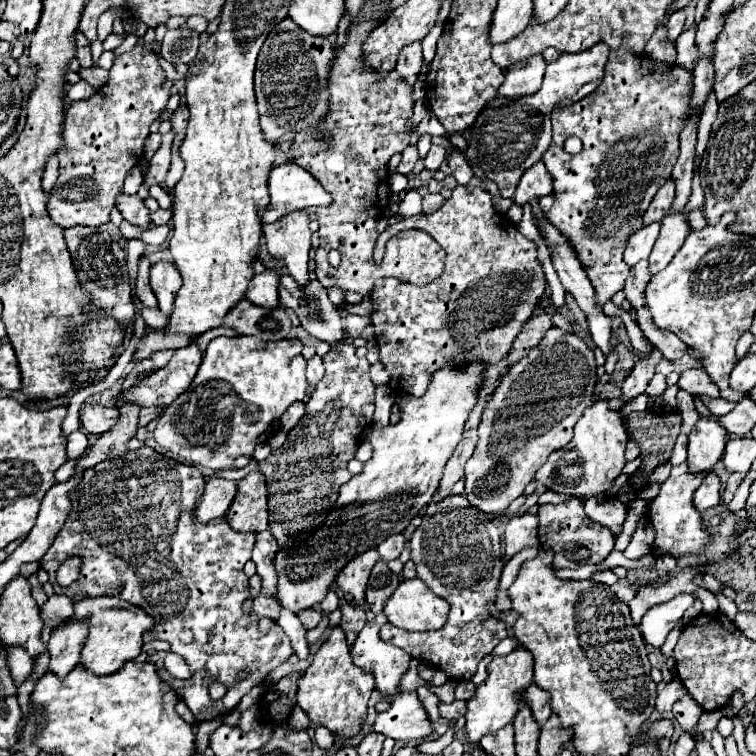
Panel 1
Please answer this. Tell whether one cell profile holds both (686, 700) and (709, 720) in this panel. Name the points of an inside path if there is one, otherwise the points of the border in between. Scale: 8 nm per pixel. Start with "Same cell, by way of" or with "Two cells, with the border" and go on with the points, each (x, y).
Two cells, with the border (705, 711), (702, 714), (700, 721), (698, 722), (697, 733), (712, 731)

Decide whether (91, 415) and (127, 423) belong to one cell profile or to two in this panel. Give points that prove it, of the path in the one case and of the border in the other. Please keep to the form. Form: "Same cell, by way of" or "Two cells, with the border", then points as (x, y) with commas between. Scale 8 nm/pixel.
Two cells, with the border (98, 437), (100, 437), (101, 435), (105, 435), (106, 432), (109, 432), (117, 424), (118, 418), (121, 416), (121, 411), (119, 411), (117, 407)

